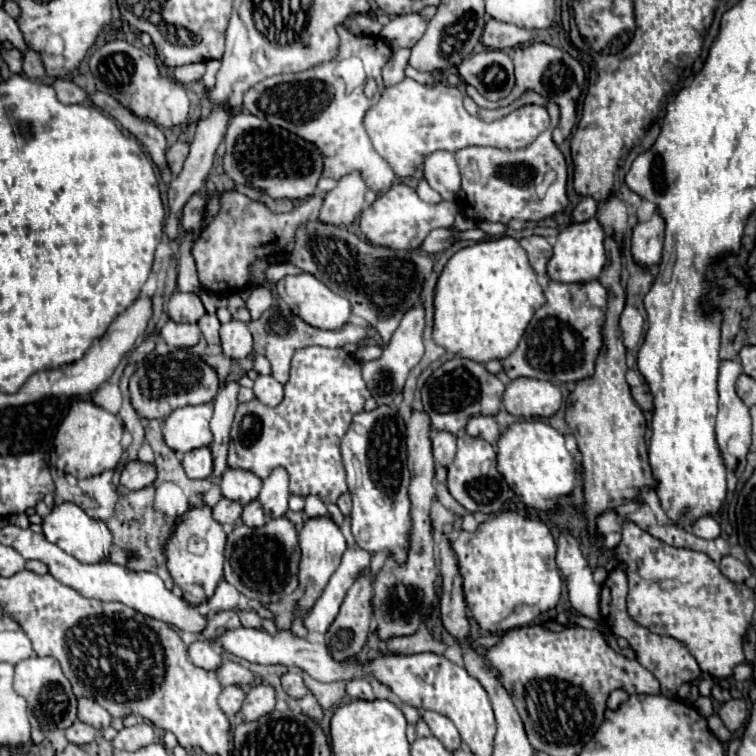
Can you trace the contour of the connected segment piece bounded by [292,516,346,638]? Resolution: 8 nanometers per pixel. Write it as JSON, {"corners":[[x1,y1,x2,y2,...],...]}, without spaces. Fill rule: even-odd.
{"corners":[[328,516,326,518,308,518,300,532,300,550,302,550,302,558,300,558,300,566,298,566,298,580,300,580,300,586,304,588,304,594,296,602,296,608,294,608,292,632,296,632,296,636,300,636,300,638,306,638,308,630,304,626,304,620,308,616,308,610,312,610,314,602,320,598,330,576,336,572,340,558,346,550,346,540,344,540,340,528]]}

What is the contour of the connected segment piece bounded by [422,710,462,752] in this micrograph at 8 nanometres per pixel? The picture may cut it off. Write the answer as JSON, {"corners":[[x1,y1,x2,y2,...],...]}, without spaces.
{"corners":[[422,712,422,718,426,720,426,724,430,726,432,734,444,744,444,748,448,752,454,752,462,746,462,740,460,740,460,734,456,730,456,726,452,724,450,718,442,716,442,714,436,714,436,712]]}

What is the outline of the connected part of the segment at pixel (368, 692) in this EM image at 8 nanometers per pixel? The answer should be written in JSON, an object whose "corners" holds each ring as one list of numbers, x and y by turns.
{"corners":[[352,680,348,684,348,696,356,700,376,700,376,694,366,680]]}

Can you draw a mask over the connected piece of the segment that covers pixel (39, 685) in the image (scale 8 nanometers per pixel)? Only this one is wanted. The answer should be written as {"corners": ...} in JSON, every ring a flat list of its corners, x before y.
{"corners":[[30,656,16,664,14,690,26,698,32,726,40,726,46,732,46,730,66,730,76,722,76,696,72,694,72,686,68,678,62,674,58,660]]}

